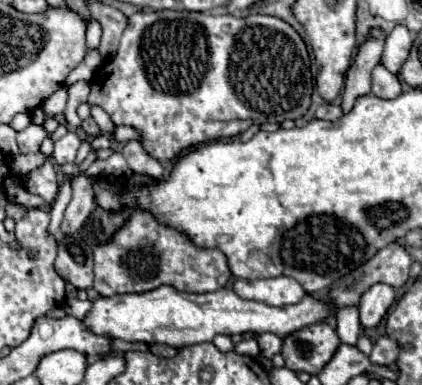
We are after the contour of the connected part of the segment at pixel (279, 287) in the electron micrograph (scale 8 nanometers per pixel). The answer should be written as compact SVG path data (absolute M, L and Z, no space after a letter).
M272 277L254 281L234 279L232 291L236 291L236 295L240 295L242 299L254 299L274 307L298 303L306 295L302 285L292 277Z

